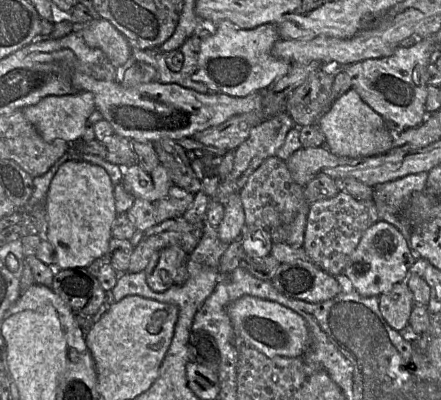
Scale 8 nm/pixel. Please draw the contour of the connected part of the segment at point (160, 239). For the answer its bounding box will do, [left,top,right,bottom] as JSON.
[127,216,202,272]

